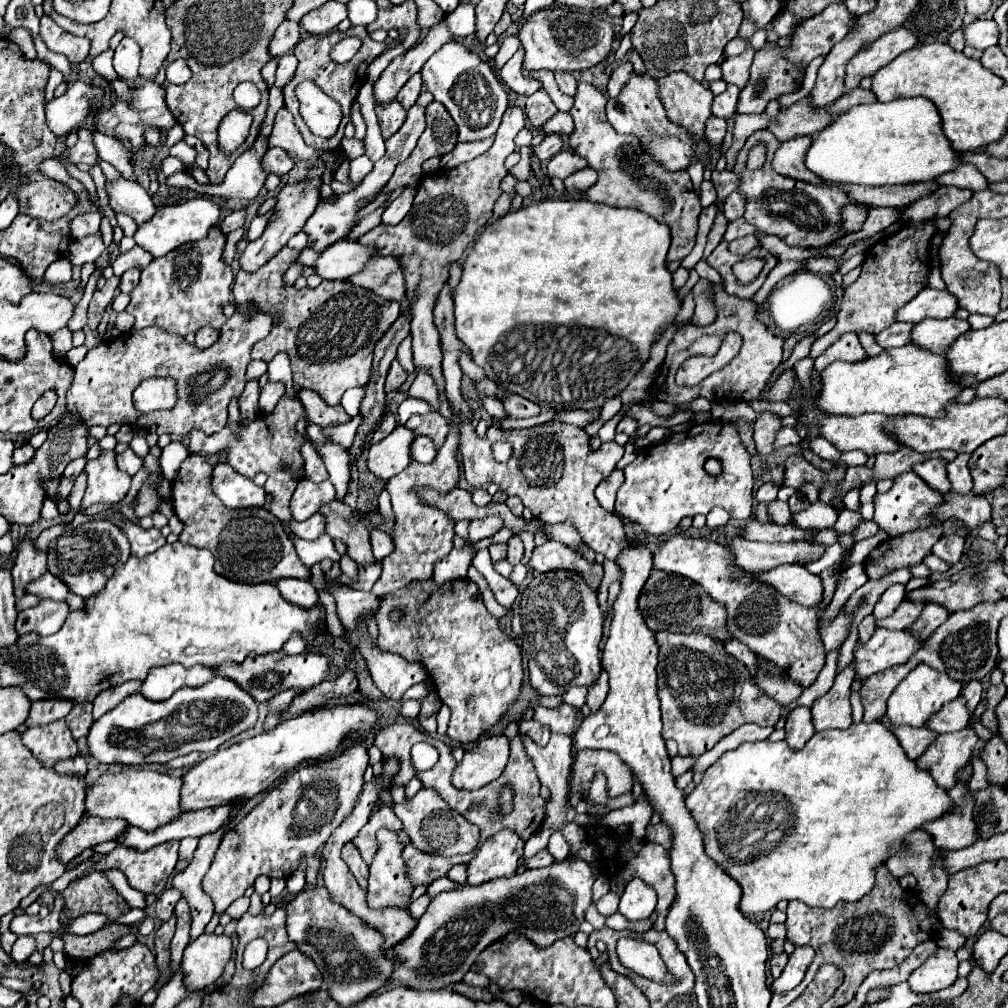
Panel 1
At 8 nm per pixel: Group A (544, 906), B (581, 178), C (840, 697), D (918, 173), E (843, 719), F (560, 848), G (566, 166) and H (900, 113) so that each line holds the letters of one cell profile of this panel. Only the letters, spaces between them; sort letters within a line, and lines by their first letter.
A
B
C E
D H
F
G

